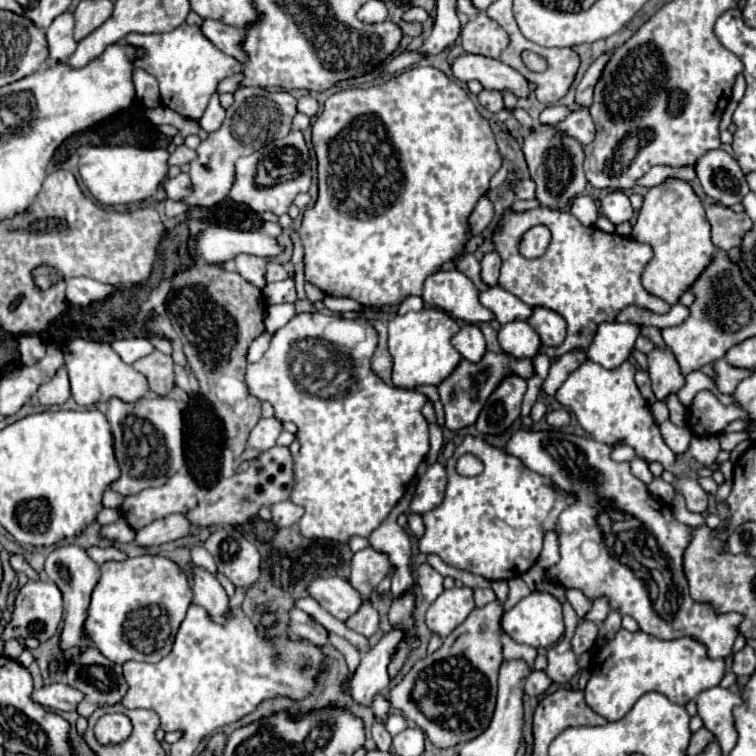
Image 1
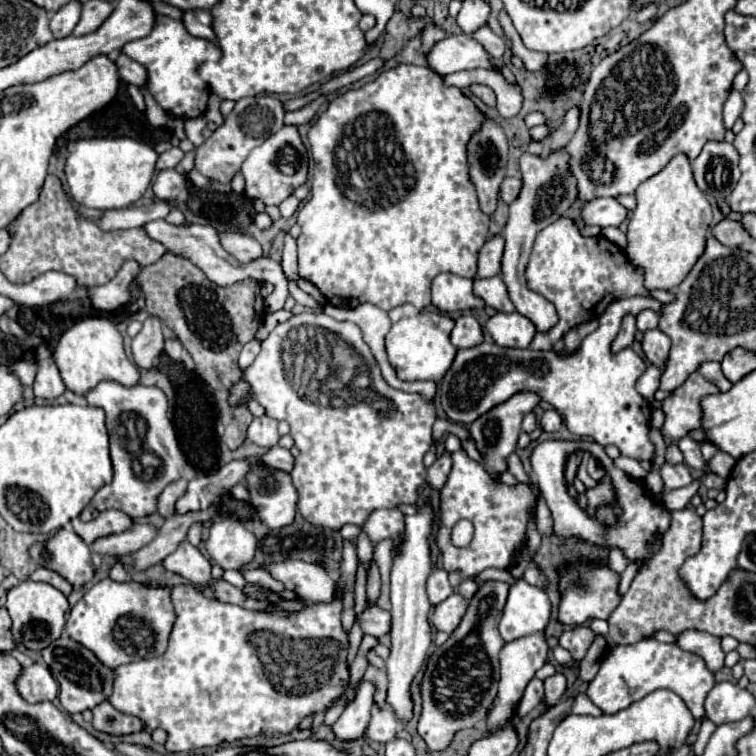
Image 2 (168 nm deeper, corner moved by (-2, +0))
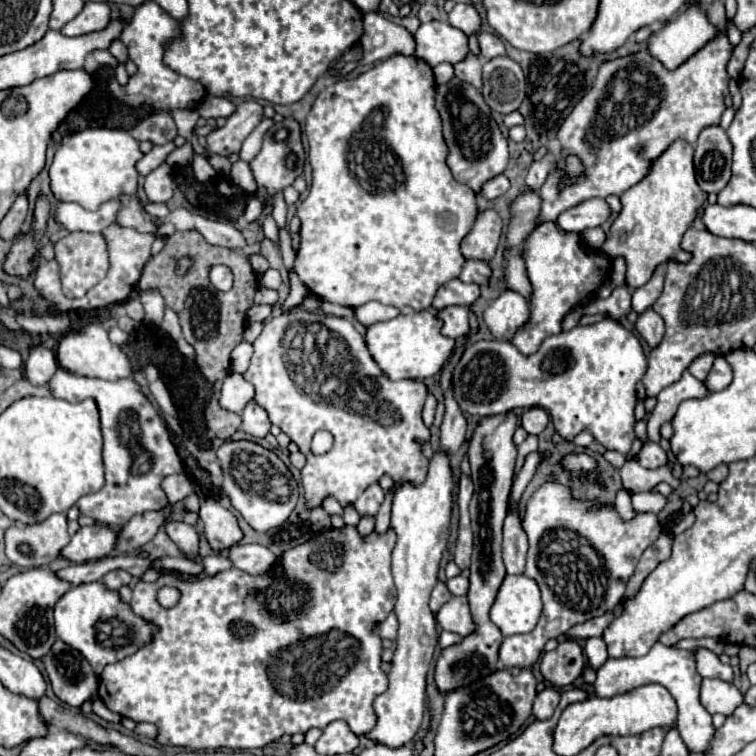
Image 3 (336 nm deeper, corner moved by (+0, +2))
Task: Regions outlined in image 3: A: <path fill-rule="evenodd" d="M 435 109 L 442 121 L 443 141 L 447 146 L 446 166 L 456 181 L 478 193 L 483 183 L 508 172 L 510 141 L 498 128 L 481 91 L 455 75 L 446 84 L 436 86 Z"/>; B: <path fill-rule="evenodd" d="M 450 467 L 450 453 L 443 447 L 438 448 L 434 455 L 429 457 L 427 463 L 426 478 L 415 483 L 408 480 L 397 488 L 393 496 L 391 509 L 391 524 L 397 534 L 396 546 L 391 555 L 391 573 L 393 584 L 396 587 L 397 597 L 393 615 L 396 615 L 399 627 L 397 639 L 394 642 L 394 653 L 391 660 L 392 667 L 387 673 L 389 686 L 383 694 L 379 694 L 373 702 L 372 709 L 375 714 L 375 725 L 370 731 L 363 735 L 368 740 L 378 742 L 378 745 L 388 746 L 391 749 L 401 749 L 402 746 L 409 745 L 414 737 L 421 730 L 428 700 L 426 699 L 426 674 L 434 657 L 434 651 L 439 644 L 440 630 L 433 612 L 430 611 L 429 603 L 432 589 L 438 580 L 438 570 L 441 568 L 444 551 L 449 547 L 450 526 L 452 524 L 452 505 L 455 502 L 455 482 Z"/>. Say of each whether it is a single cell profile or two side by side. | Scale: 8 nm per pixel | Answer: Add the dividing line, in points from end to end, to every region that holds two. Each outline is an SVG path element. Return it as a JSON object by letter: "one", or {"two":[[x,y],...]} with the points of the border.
{"A":"one","B":"one"}

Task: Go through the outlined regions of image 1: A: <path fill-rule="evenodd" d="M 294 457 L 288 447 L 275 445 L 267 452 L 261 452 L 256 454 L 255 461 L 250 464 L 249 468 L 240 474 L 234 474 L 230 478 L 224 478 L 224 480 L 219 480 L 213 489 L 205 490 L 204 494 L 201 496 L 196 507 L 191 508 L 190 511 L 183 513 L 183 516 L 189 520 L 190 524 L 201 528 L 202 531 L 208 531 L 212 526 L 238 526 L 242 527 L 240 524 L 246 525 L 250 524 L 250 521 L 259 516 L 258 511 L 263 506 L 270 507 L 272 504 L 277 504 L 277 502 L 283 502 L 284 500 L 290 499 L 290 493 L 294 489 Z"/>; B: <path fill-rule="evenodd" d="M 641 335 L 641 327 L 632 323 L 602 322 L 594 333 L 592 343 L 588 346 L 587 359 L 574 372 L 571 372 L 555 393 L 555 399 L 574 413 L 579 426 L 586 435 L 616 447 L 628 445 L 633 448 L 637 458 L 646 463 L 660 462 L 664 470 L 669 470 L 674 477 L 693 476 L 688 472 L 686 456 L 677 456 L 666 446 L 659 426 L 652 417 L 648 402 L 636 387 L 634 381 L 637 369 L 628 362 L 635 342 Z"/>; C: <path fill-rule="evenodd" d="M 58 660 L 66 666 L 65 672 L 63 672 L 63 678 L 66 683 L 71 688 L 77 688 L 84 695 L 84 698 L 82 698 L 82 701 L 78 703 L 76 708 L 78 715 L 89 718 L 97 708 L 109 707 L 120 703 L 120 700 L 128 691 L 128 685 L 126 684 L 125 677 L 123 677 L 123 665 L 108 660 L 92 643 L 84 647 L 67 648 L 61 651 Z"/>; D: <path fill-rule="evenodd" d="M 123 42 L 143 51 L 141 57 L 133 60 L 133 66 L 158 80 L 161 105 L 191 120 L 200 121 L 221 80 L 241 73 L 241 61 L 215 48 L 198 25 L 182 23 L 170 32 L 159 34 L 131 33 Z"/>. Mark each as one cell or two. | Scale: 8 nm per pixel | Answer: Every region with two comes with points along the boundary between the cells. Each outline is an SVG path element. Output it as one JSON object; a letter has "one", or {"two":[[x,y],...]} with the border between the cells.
{"A":"one","B":{"two":[[587,359],[589,358],[608,369],[627,362]]},"C":"one","D":"one"}

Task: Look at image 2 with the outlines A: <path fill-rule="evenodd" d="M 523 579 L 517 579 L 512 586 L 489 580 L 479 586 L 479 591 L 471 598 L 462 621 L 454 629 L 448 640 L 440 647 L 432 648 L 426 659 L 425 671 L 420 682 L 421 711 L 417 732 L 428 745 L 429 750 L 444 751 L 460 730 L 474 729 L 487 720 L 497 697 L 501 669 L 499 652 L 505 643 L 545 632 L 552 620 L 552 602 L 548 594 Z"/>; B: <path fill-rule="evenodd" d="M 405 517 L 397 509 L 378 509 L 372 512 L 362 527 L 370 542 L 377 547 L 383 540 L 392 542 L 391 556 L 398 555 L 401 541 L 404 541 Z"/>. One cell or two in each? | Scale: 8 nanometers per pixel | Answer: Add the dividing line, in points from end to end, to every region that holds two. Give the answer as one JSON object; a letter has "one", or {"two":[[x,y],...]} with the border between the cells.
{"A":{"two":[[509,586],[498,623],[499,635],[505,642]]},"B":"one"}

